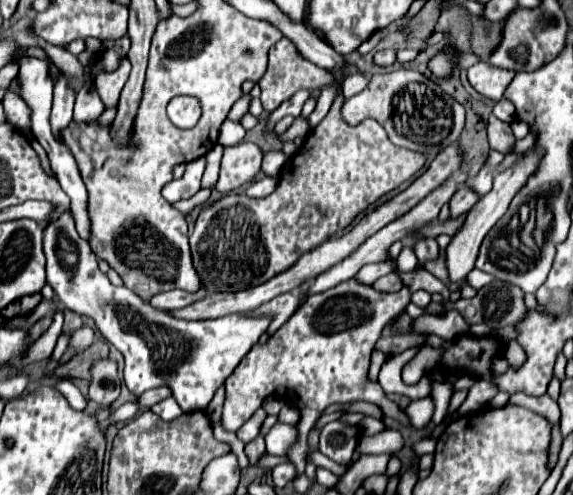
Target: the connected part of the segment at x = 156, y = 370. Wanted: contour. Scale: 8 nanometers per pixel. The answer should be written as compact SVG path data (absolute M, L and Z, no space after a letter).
M70 211L44 229L44 255L46 255L48 285L54 289L58 303L72 313L90 317L98 333L124 355L124 383L134 397L140 397L148 389L168 385L174 389L182 411L206 409L216 389L226 381L226 377L244 359L244 355L258 341L258 337L268 329L268 323L270 323L268 317L244 317L244 315L226 315L226 317L208 319L208 321L184 321L174 317L172 313L154 309L146 301L138 299L138 295L126 287L114 287L108 281L108 277L100 273L98 259L92 253L88 241L84 241L78 235L74 227L74 217L70 215Z

